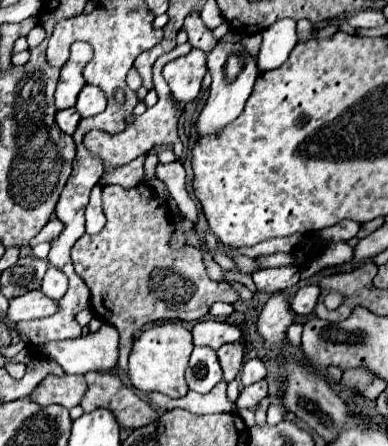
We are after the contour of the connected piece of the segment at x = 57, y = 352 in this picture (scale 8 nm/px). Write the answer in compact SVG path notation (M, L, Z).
M103 323L97 333L73 341L49 341L43 345L43 353L55 359L67 375L83 375L87 371L111 371L117 365L117 347L117 329Z

